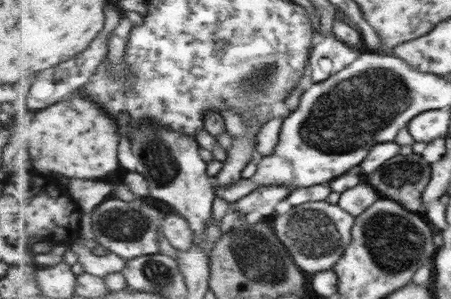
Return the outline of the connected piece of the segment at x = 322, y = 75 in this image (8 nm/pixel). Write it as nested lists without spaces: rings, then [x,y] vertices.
[[[334,33],[325,35],[312,48],[311,76],[314,83],[320,83],[353,64],[365,50],[351,46]]]

